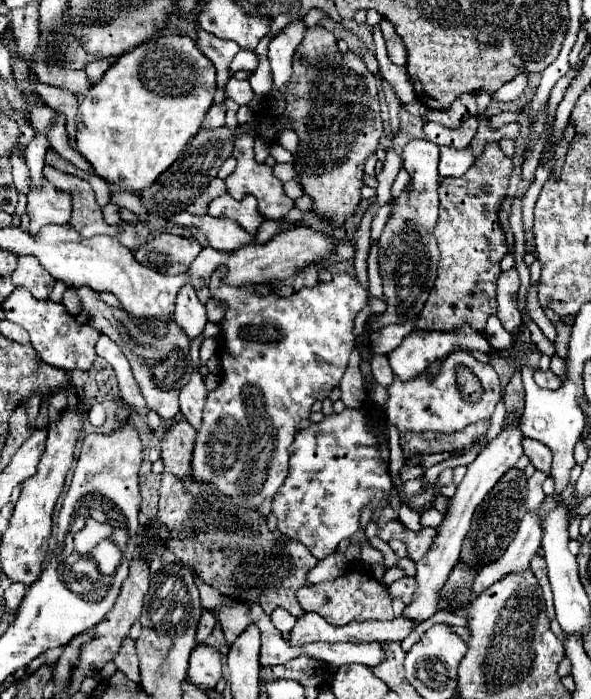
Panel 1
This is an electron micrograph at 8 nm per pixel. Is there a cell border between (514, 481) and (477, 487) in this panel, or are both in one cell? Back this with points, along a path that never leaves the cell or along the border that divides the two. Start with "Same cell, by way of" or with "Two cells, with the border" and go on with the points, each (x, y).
Two cells, with the border (464, 540), (466, 533), (470, 530), (475, 510), (482, 504), (486, 495), (496, 486), (496, 483), (501, 481), (502, 477), (510, 469), (515, 468)

